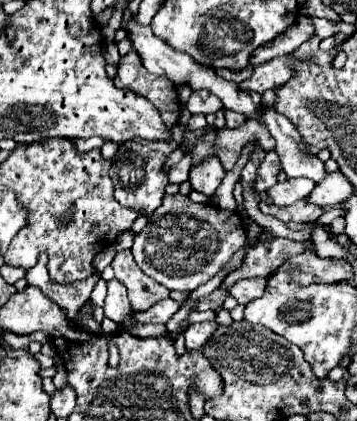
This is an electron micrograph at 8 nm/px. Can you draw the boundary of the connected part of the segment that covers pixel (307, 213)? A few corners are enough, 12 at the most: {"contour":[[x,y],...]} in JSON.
{"contour":[[304,199],[290,207],[262,201],[268,215],[284,223],[308,225],[324,213]]}

